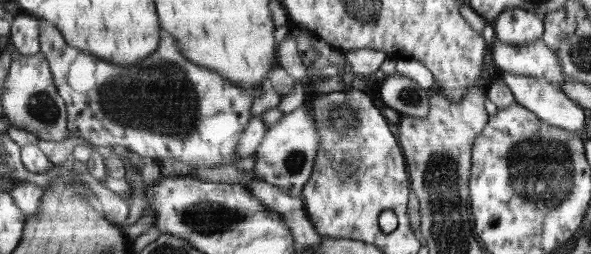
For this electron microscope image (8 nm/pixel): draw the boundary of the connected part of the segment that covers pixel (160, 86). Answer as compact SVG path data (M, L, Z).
M41 20L40 26L40 53L48 61L56 87L65 98L65 103L68 103L68 127L75 136L83 137L93 146L123 145L143 157L155 159L158 163L173 158L195 166L211 167L221 164L236 165L241 158L237 157L235 146L239 142L239 135L249 124L249 107L251 99L257 95L257 89L255 93L245 91L217 71L212 72L191 63L180 53L180 48L177 48L171 35L164 30L161 31L160 46L153 55L145 61L125 67L71 48L65 43L57 25Z

